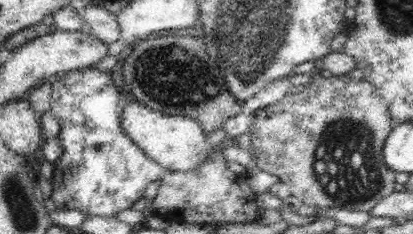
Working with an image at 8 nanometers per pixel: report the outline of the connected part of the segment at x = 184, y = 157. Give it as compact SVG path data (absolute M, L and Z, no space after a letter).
M135 101L125 105L125 111L121 115L121 128L149 159L171 172L188 172L195 169L203 164L205 159L209 159L215 149L209 146L209 135L204 132L199 122L189 117L155 113Z

